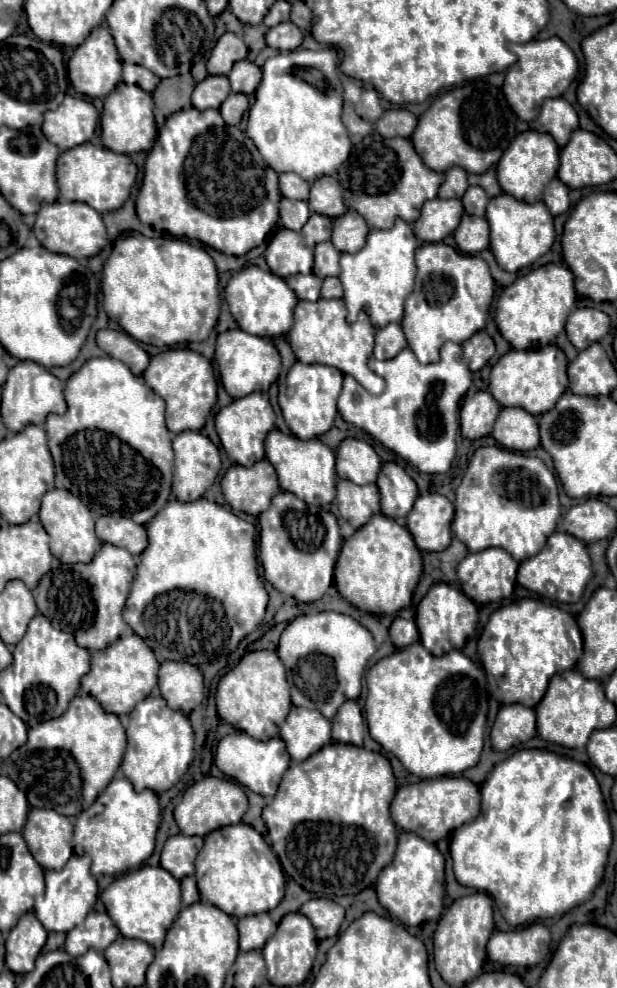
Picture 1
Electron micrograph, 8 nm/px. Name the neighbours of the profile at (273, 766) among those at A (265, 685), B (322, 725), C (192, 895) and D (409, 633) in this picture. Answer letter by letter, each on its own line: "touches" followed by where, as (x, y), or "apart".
A: touches (255, 738)
B: touches (286, 747)
C: apart
D: apart

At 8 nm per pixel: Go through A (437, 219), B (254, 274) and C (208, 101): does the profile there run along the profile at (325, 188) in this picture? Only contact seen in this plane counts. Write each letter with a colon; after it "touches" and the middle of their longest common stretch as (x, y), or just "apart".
A: apart
B: apart
C: apart

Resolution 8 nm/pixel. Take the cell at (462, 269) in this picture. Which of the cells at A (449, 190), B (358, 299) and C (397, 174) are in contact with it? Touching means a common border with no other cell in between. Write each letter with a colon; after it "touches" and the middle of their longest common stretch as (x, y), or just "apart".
A: apart
B: touches (414, 282)
C: apart

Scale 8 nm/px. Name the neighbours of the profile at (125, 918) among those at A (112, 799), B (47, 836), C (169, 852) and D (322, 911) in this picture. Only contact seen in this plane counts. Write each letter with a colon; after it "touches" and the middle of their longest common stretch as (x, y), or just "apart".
A: touches (130, 870)
B: apart
C: touches (169, 872)
D: apart

